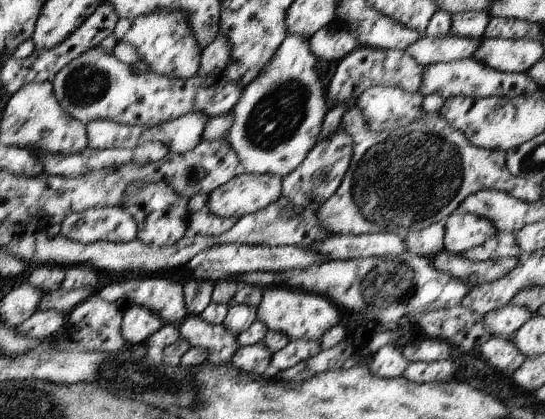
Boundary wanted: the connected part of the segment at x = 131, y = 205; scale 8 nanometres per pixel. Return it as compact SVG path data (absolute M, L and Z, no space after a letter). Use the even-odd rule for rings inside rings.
M135 181L128 182L120 200L120 209L123 209L135 223L136 239L143 244L153 246L171 246L175 244L184 234L188 225L188 199L178 195L163 181L143 182L136 184Z

